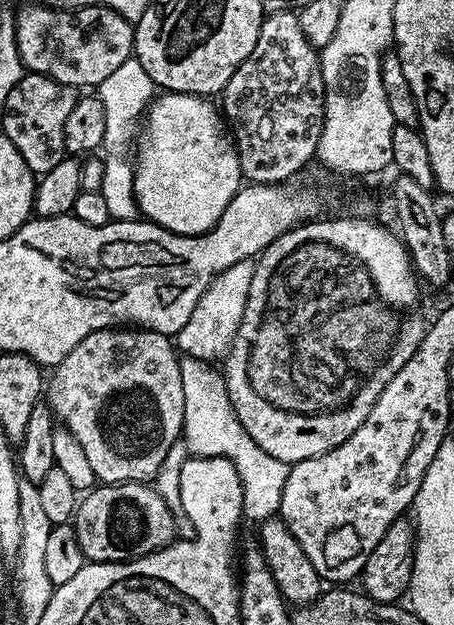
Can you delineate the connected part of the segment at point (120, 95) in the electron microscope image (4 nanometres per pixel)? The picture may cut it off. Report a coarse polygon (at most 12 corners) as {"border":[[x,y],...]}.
{"border":[[131,57],[95,89],[107,113],[101,196],[136,219],[129,134],[155,98]]}

